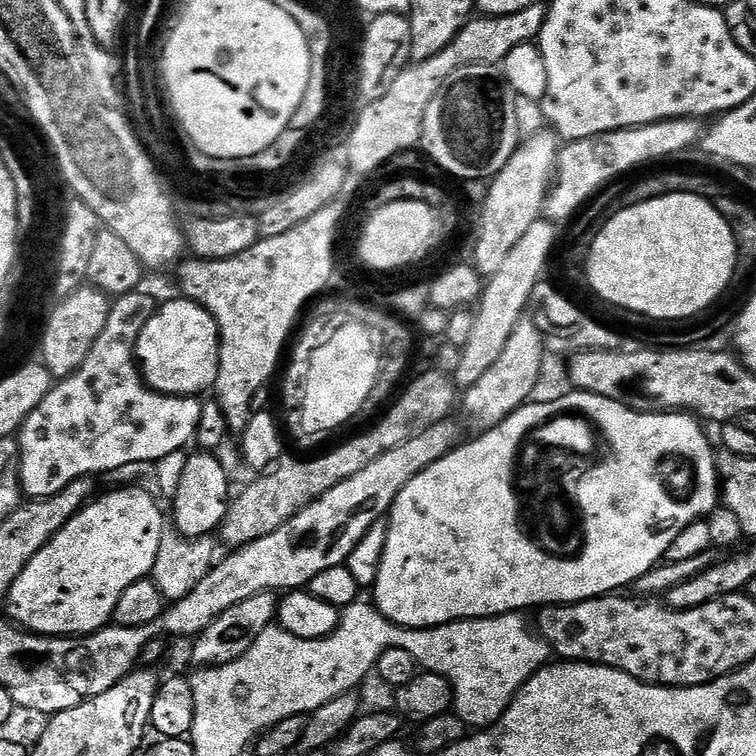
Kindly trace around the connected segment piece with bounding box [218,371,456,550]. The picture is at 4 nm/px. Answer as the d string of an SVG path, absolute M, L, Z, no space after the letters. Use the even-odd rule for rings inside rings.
M443 371L440 372L426 372L418 377L407 388L402 398L398 398L383 413L384 418L366 434L356 436L318 458L300 460L290 456L281 457L267 472L249 481L241 494L239 491L235 499L229 503L228 513L218 529L218 536L229 544L229 549L235 550L258 538L266 538L266 534L274 534L278 526L282 526L297 512L313 504L318 497L326 494L326 490L332 490L339 482L352 478L394 446L400 446L402 442L417 436L422 430L447 419L451 415L456 387L449 375L446 377Z

